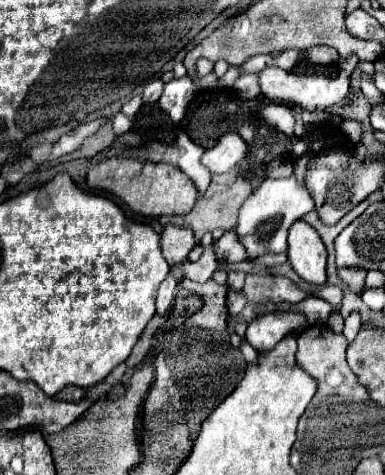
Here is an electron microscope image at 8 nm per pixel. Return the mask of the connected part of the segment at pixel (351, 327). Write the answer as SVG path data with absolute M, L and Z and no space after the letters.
M353 311L353 313L345 319L345 329L343 329L343 335L345 335L347 339L353 339L353 337L357 335L359 327L361 327L361 315L359 315L357 311Z

